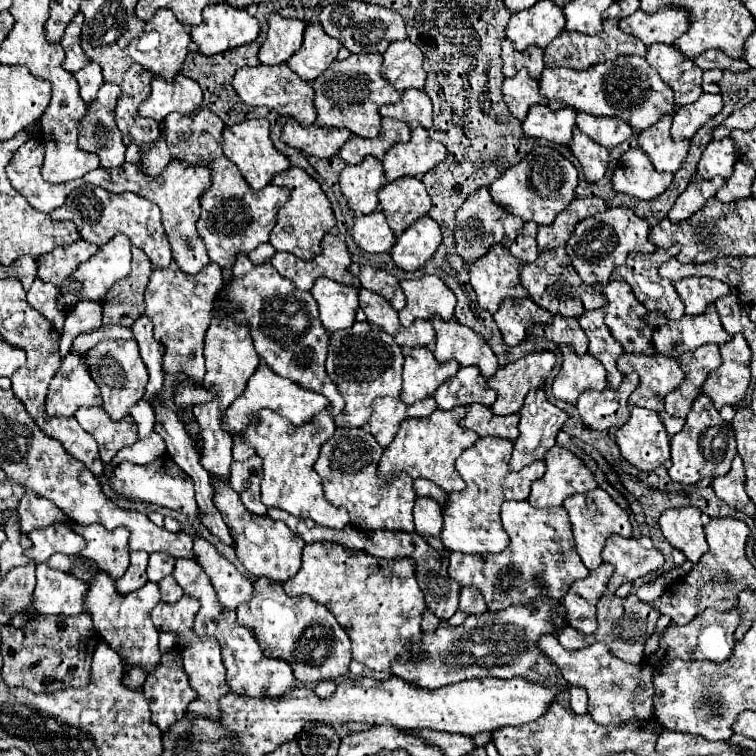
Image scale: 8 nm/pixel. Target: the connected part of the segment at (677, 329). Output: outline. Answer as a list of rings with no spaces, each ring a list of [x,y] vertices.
[[[710,305],[702,315],[684,315],[678,321],[670,321],[662,327],[656,327],[652,343],[662,355],[678,359],[684,351],[692,351],[706,343],[722,345],[730,339],[732,337],[720,325],[716,305]]]

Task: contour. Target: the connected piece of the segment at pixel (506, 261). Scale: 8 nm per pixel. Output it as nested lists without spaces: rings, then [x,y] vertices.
[[[500,243],[492,245],[486,255],[468,265],[470,285],[478,297],[480,307],[490,313],[498,311],[506,297],[526,297],[528,291],[518,279],[520,259],[510,255]]]

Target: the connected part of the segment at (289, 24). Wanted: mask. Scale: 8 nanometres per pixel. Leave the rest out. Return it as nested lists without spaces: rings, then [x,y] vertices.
[[[278,13],[268,15],[268,37],[260,47],[258,59],[264,65],[286,63],[290,55],[302,45],[306,23],[298,19],[286,19]]]

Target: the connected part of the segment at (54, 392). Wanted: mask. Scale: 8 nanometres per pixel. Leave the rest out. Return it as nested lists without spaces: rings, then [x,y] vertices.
[[[70,351],[50,383],[46,397],[46,413],[50,417],[72,417],[80,407],[102,407],[102,397],[100,387],[90,377],[90,367],[86,365],[86,353],[78,355]]]

